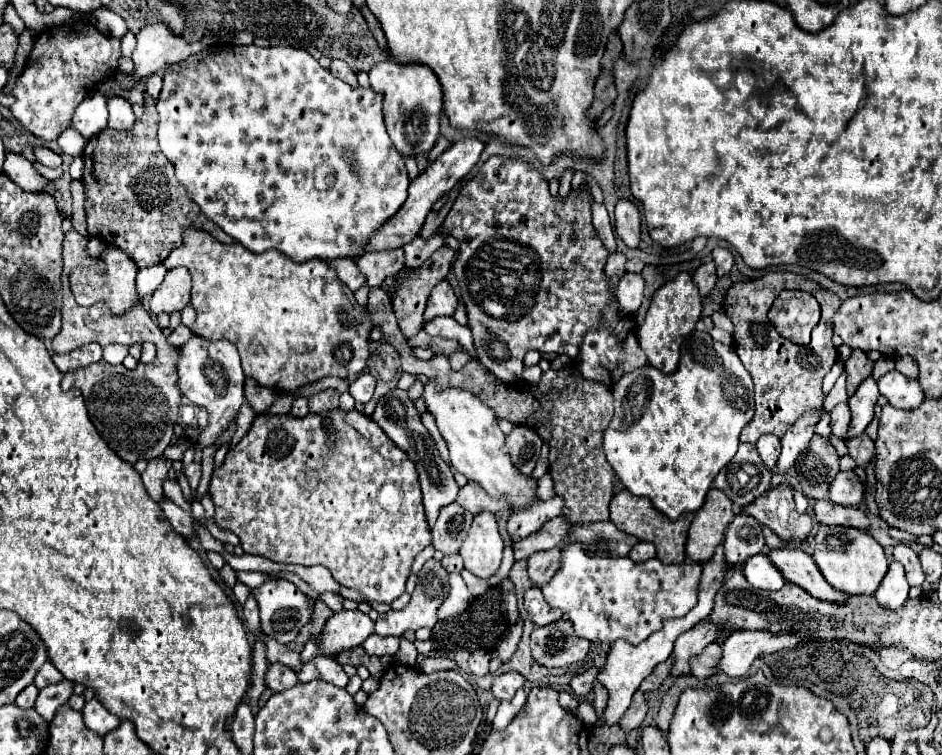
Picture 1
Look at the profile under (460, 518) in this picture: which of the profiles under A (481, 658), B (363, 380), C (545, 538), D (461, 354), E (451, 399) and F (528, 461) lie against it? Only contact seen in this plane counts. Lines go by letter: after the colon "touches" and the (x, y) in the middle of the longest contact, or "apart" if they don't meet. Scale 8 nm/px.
A: apart
B: apart
C: apart
D: apart
E: apart
F: apart

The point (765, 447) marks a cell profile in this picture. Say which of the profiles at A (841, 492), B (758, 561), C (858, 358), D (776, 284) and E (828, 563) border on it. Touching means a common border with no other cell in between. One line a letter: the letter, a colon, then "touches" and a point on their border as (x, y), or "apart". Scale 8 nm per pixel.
A: apart
B: apart
C: apart
D: touches (767, 434)
E: apart

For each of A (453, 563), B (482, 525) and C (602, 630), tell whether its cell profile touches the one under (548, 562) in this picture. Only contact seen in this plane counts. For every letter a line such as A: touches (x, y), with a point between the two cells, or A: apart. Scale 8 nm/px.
A: apart
B: apart
C: touches (556, 569)

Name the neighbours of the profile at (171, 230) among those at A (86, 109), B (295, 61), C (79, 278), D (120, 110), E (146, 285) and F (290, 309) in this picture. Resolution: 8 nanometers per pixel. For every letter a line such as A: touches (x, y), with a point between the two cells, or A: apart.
A: touches (98, 133)
B: touches (182, 183)
C: touches (125, 254)
D: touches (122, 129)
E: touches (150, 266)
F: touches (199, 229)

